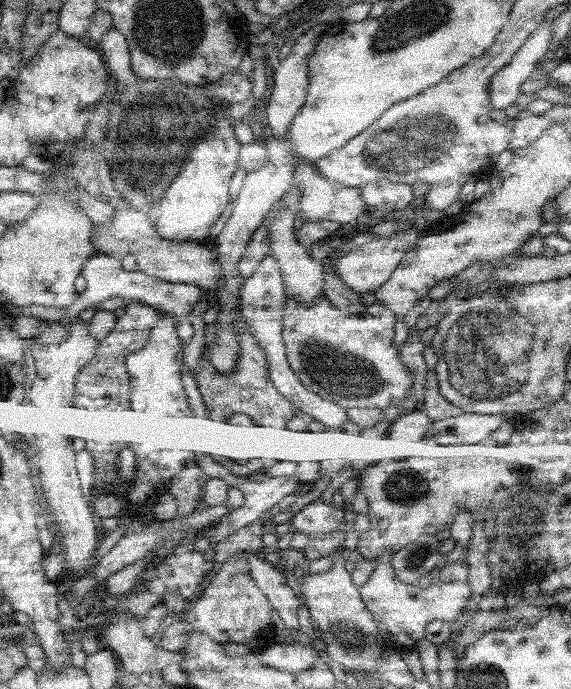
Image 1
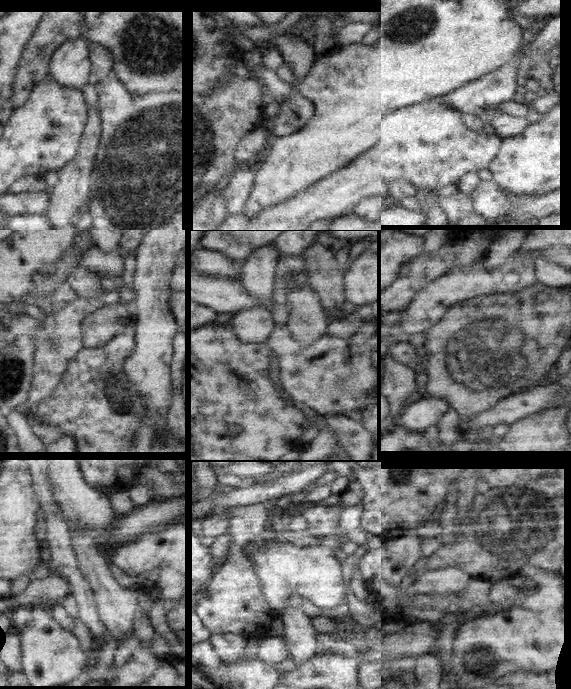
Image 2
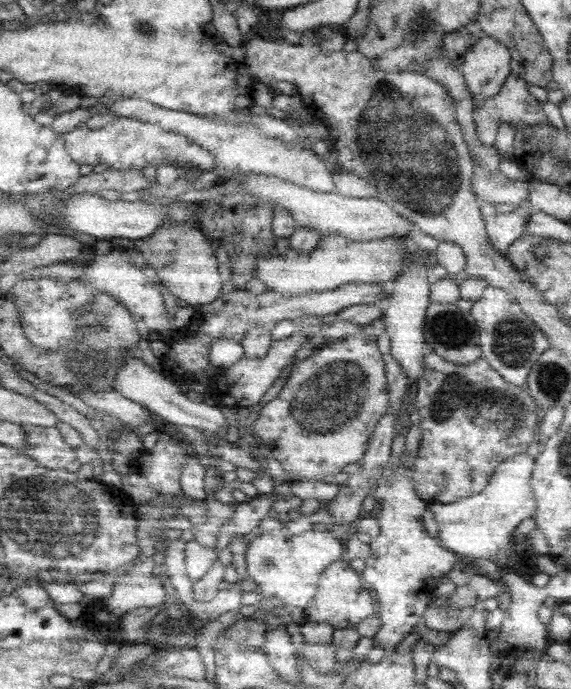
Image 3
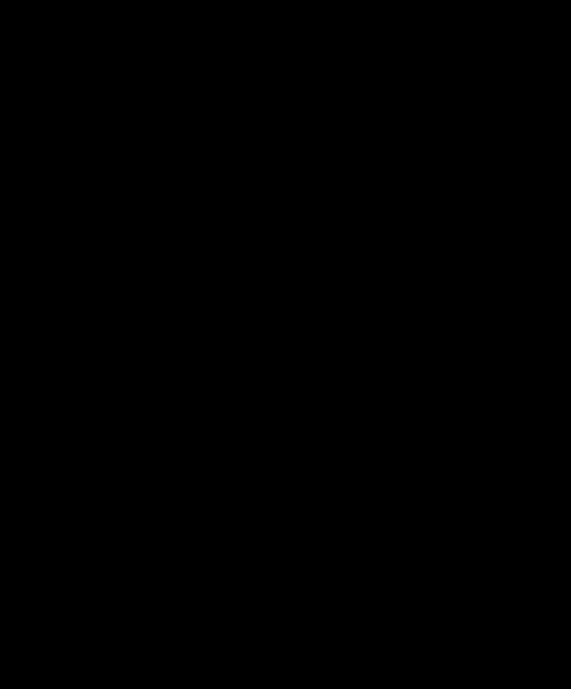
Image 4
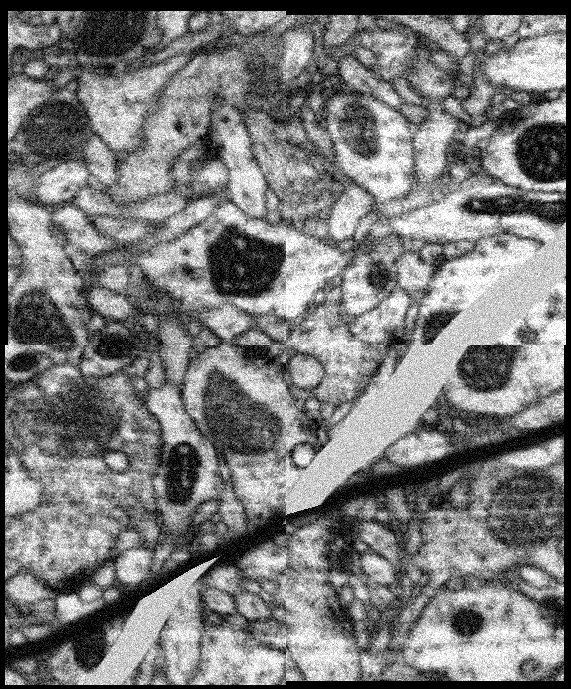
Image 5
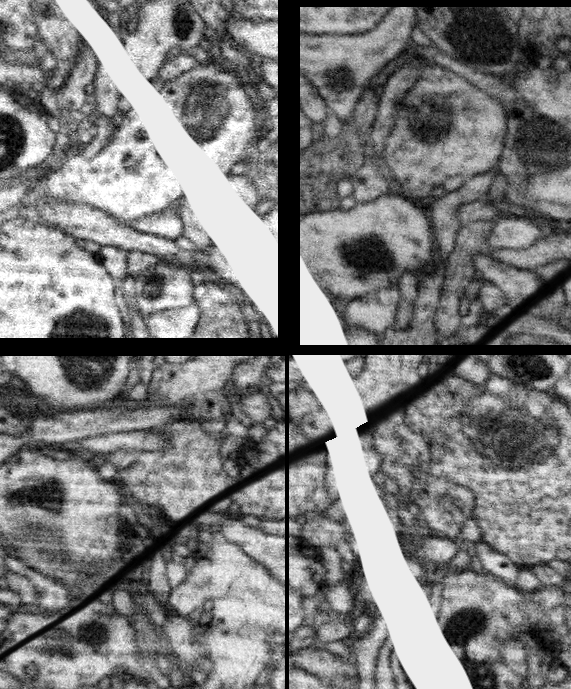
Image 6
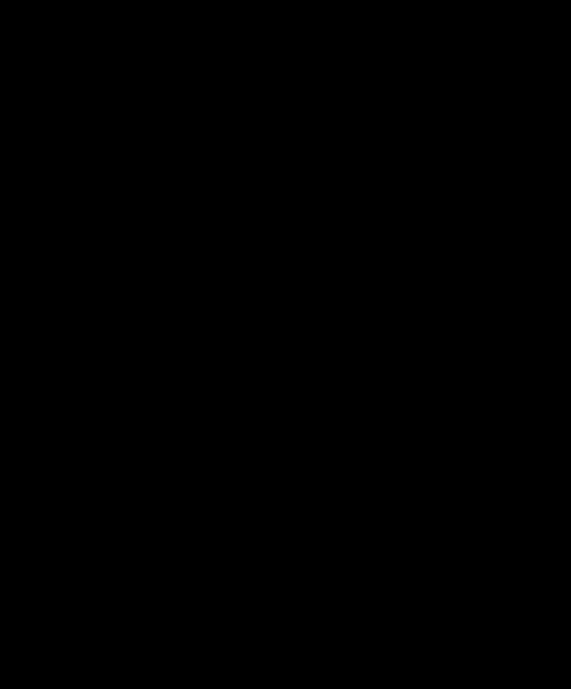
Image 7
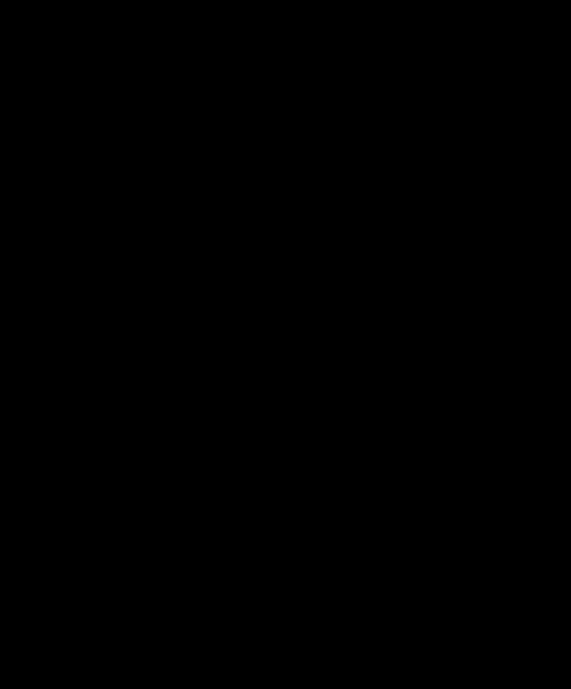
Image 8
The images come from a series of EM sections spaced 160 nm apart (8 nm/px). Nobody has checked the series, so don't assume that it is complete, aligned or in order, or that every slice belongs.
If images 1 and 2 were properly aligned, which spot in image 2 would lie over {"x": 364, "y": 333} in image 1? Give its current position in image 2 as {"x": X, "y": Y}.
{"x": 359, "y": 347}

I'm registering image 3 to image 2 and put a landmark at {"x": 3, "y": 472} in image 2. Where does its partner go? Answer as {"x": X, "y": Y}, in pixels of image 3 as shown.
{"x": 561, "y": 476}

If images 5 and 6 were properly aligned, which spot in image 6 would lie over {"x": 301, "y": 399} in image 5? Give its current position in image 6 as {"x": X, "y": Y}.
{"x": 255, "y": 425}

